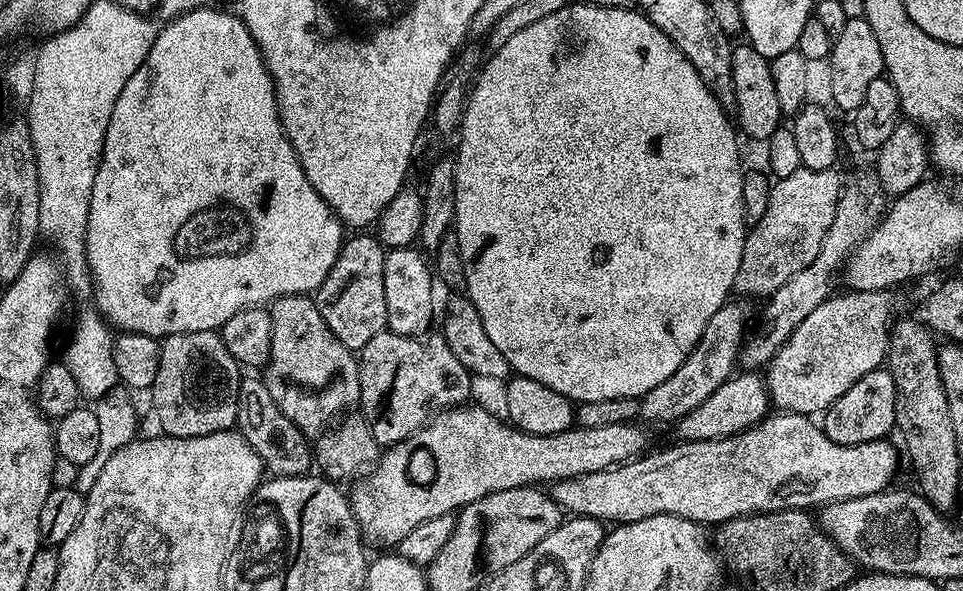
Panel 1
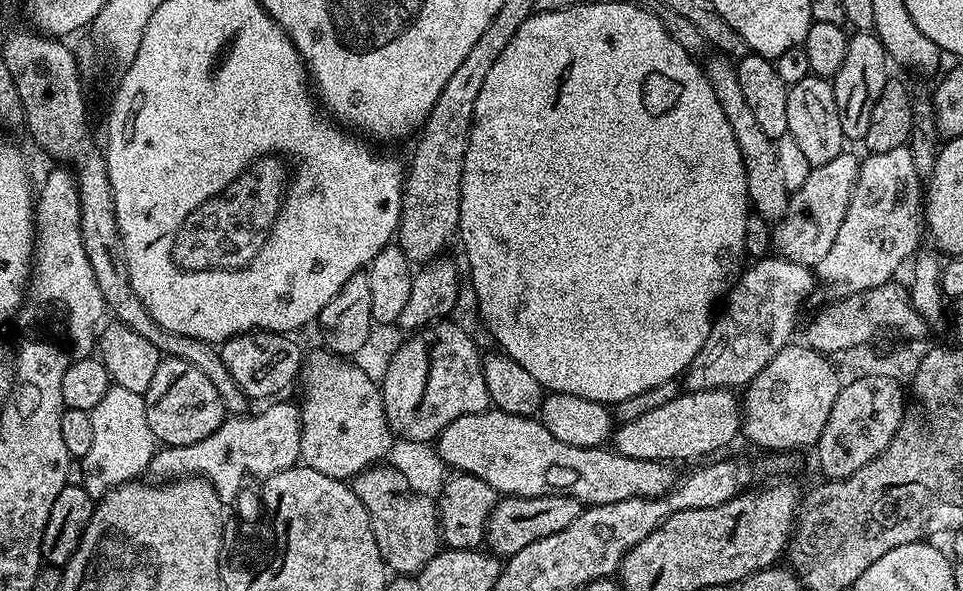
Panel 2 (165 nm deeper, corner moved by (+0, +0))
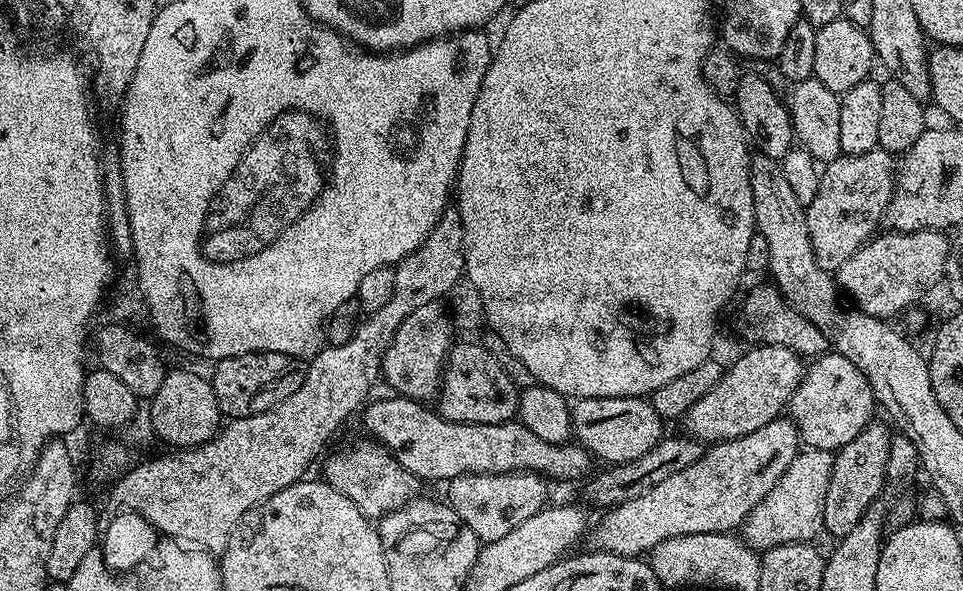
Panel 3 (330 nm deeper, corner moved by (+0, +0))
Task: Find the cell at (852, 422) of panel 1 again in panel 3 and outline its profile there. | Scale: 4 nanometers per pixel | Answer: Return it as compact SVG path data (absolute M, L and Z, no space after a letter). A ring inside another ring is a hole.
M873 422L866 425L862 434L854 438L854 442L846 442L846 446L842 446L833 455L832 477L830 486L826 486L826 502L822 506L823 531L829 532L832 538L850 534L868 507L875 500L881 499L883 492L880 491L886 488L888 479L886 462L890 458L890 442L893 438L889 425L884 424Z

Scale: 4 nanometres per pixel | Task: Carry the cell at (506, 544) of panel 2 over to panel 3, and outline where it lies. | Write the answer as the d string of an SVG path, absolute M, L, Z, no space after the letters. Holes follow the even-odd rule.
M687 434L679 435L665 435L657 444L650 446L650 450L642 454L642 458L634 458L634 462L601 467L601 472L587 481L589 484L584 488L583 503L593 504L594 507L600 508L599 510L607 510L621 504L623 500L633 500L646 494L646 490L658 486L658 482L666 482L670 474L678 474L678 470L686 470L686 466L698 462L702 451L701 441L693 440Z

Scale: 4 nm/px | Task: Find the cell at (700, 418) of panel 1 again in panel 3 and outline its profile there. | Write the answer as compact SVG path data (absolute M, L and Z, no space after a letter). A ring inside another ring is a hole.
M829 351L807 365L787 411L792 423L796 425L801 441L807 447L835 453L846 446L846 442L854 442L864 427L873 423L872 411L877 411L877 408L870 382L866 382L858 366L854 366L850 358L842 358L837 352Z

